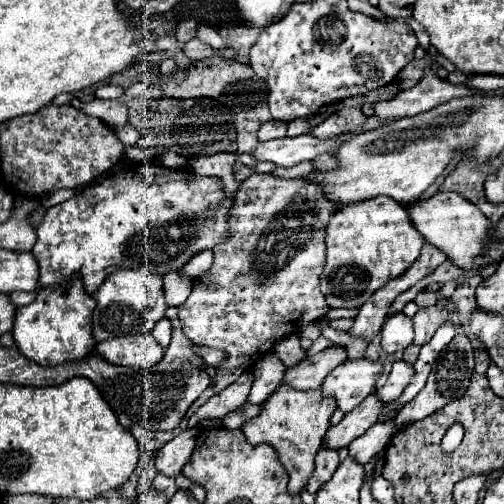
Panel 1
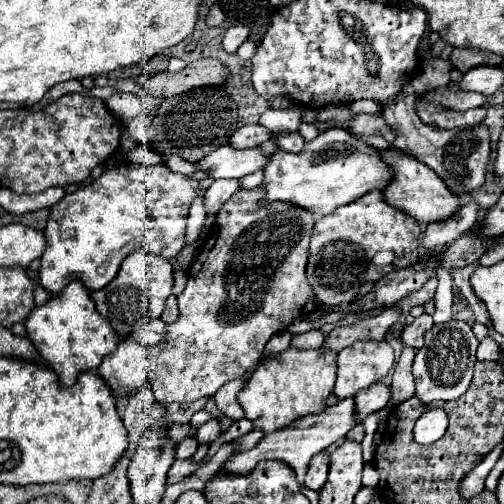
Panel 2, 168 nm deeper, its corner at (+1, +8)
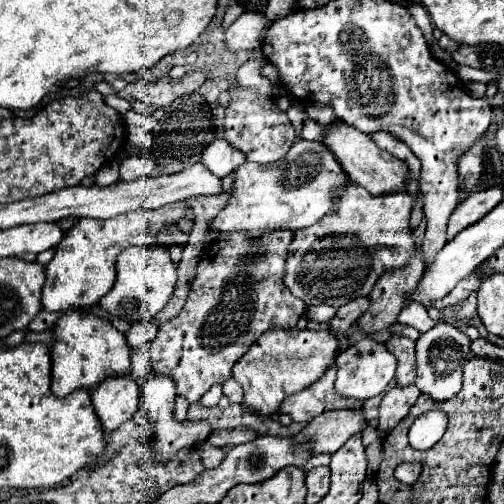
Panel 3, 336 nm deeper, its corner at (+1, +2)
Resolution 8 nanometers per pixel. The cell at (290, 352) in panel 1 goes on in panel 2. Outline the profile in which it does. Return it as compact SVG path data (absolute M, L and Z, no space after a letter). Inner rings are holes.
M310 330L306 334L294 336L292 346L296 346L296 348L320 348L320 344L324 344L326 338L328 338L328 334L324 334L322 330Z

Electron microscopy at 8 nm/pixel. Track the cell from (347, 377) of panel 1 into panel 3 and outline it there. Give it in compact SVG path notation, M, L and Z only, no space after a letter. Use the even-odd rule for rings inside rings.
M364 338L358 344L342 350L336 358L336 392L342 398L354 398L354 400L368 400L372 396L378 396L380 392L384 392L388 388L388 384L394 378L396 372L396 358L392 358L392 354L386 350L384 344L372 340L372 338Z

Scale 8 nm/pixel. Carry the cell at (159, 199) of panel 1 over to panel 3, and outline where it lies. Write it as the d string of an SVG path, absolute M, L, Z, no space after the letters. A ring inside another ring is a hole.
M186 202L168 204L158 210L136 210L120 214L112 220L100 222L94 218L80 218L56 246L54 258L46 266L46 284L42 288L42 306L48 312L64 312L70 306L86 308L98 304L98 300L110 292L116 276L116 258L124 248L130 246L150 246L156 244L156 234L160 234L168 224L184 218L190 212Z

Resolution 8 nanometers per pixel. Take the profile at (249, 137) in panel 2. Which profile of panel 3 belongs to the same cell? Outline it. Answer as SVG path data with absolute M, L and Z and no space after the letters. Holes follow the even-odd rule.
M214 140L210 146L206 146L202 154L202 164L208 166L208 170L212 170L220 178L230 174L244 162L246 162L244 152L230 146L230 142L224 142L224 140Z

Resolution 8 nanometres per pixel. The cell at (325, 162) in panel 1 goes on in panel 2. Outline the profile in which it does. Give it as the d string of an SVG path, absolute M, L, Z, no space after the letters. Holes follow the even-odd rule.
M278 130L272 132L270 136L276 138L276 148L284 150L284 152L300 152L304 148L304 138L298 132L288 132L288 130Z

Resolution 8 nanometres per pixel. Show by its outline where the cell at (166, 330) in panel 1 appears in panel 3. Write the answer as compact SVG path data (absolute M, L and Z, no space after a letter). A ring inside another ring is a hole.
M148 322L148 324L138 324L130 328L126 334L126 340L130 342L130 346L140 348L140 346L148 346L156 338L156 334L158 334L158 326L154 322Z

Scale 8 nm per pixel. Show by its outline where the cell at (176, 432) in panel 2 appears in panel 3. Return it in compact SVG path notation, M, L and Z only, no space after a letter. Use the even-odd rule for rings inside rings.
M204 440L200 444L200 456L202 456L202 466L208 470L208 468L216 468L222 460L224 460L224 452L222 448L214 448L208 444L208 440Z

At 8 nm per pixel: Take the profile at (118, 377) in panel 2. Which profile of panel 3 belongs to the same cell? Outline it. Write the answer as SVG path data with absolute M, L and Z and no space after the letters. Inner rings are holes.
M118 374L106 378L92 390L92 402L98 418L102 418L104 432L116 430L124 420L138 410L140 386L132 374Z

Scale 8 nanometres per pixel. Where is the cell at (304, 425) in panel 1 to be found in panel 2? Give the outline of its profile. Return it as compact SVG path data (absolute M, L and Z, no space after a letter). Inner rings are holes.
M286 348L280 354L262 356L260 364L252 370L246 386L238 392L238 402L246 412L246 418L254 424L254 428L264 434L286 428L294 420L316 414L326 408L326 398L332 394L336 382L336 352L328 352L328 348Z

